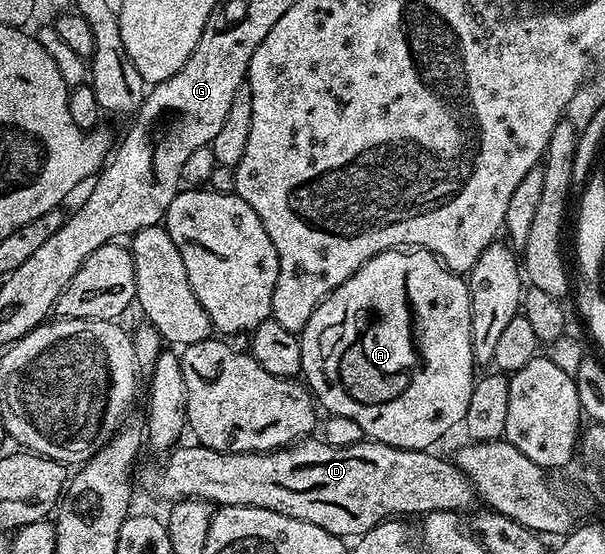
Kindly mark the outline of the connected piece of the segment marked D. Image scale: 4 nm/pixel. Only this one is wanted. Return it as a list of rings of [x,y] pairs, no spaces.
[[[302,438],[286,448],[273,452],[220,452],[204,448],[196,442],[174,447],[166,462],[157,465],[147,474],[148,482],[156,494],[168,502],[182,499],[208,500],[215,506],[238,504],[248,508],[275,510],[315,526],[323,526],[331,534],[342,538],[360,538],[365,532],[390,518],[401,518],[404,512],[456,512],[475,500],[473,483],[459,471],[456,463],[440,460],[429,450],[396,448],[378,440],[364,438],[351,445],[329,445],[323,438]]]

